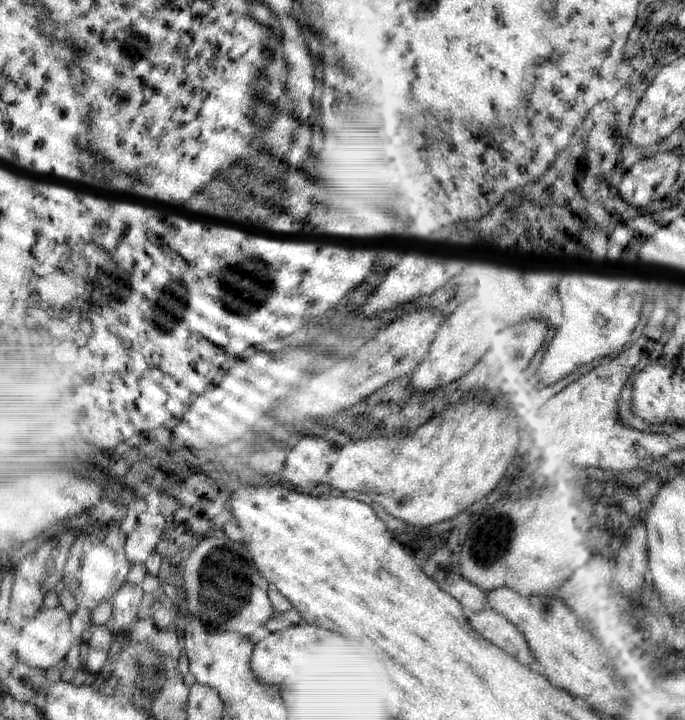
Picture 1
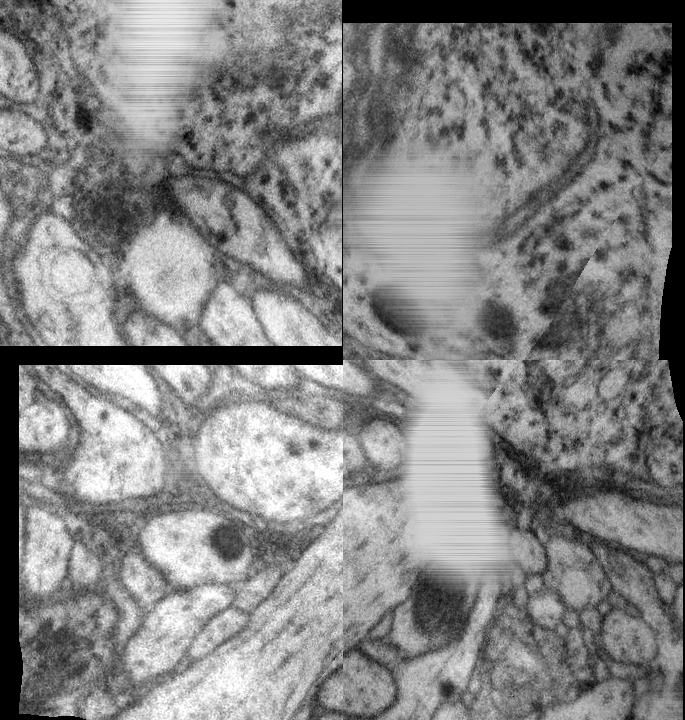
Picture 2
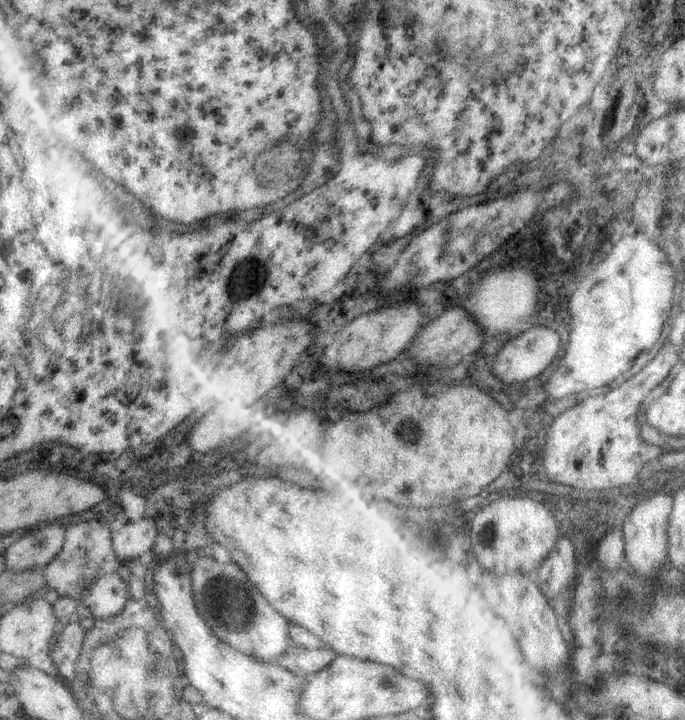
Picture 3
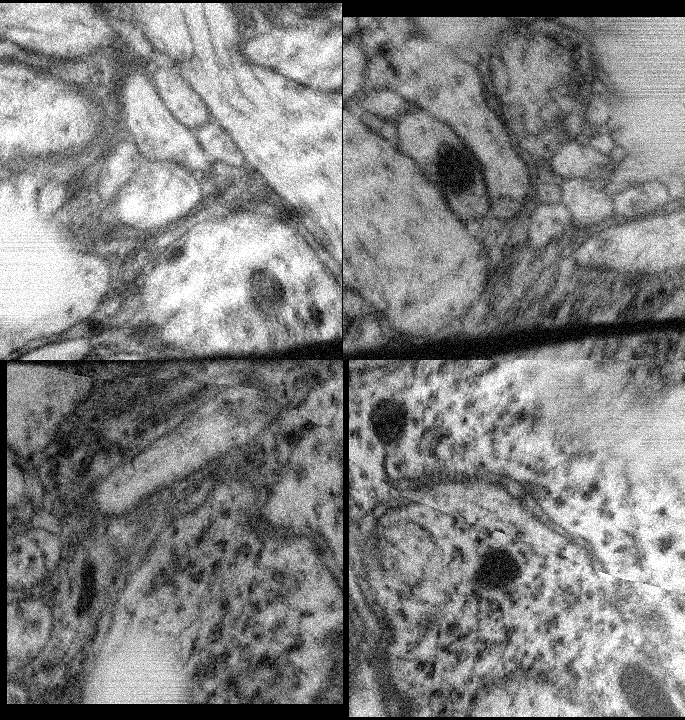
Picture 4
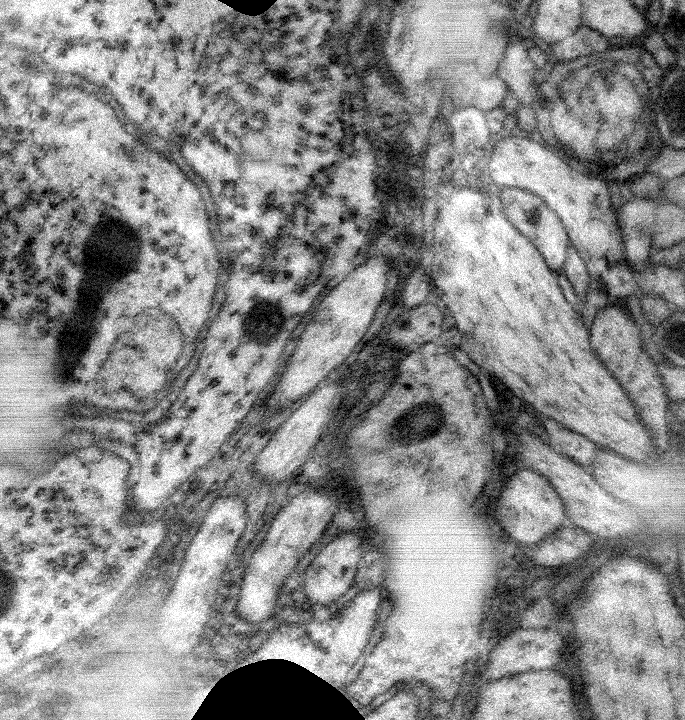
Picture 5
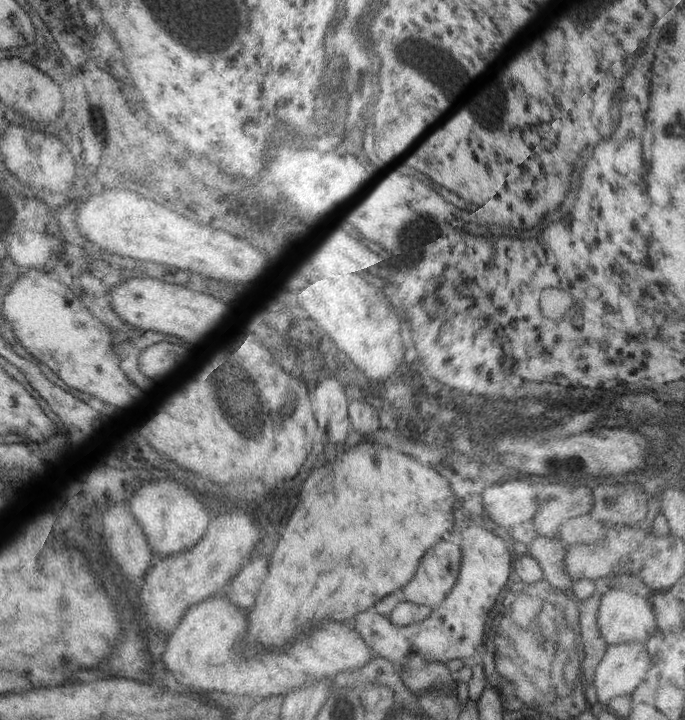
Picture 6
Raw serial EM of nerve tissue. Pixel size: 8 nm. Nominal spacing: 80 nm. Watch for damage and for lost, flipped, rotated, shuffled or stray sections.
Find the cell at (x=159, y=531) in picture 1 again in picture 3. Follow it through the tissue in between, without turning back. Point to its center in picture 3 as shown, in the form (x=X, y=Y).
(x=133, y=539)

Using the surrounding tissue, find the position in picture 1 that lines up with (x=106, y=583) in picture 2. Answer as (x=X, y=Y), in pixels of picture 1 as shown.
(x=601, y=562)

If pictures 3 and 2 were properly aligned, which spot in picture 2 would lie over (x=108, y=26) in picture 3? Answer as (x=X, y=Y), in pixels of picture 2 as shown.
(x=543, y=39)

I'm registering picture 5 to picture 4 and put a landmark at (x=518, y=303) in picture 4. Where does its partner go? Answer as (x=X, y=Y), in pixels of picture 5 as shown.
(x=426, y=162)

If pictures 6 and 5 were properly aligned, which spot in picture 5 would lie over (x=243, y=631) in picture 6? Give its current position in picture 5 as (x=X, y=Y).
(x=609, y=441)

